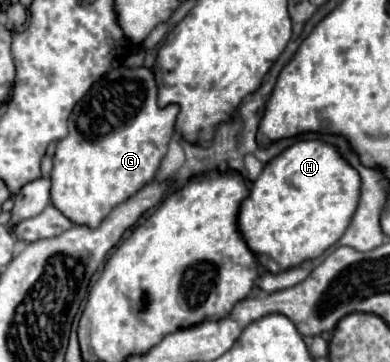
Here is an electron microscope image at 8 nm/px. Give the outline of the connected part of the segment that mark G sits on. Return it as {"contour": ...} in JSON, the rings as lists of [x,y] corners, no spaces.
{"contour":[[[114,67],[74,107],[68,137],[58,141],[52,169],[52,205],[76,225],[98,225],[114,205],[152,181],[168,151],[178,105],[158,107],[158,85],[150,67]]]}

